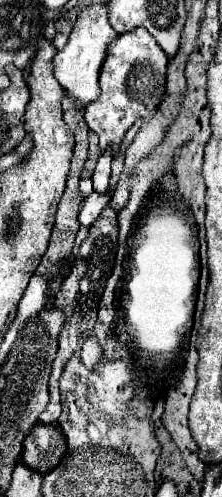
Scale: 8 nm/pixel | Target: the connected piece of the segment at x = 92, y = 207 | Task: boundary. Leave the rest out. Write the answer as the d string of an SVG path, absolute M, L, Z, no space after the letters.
M92 192L92 194L84 200L84 204L82 204L82 210L80 210L80 214L78 214L78 222L80 222L82 226L86 226L86 228L92 226L108 204L110 204L110 194Z

